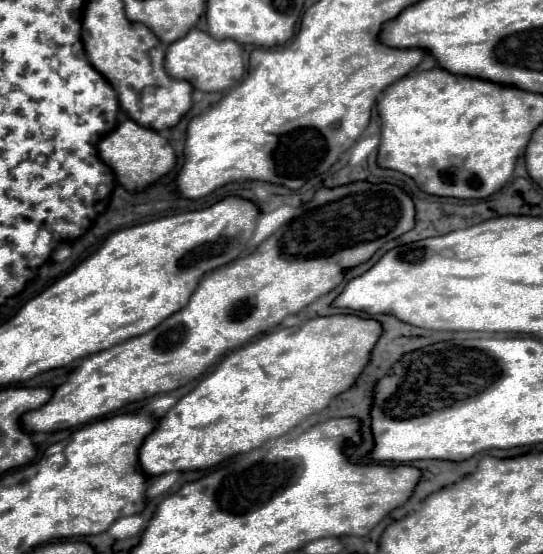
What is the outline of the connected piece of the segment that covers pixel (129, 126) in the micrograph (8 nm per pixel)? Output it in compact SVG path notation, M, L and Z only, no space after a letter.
M132 119L118 123L118 127L112 133L102 137L98 143L98 153L100 153L100 159L108 167L112 167L118 183L128 191L138 191L148 187L150 183L158 181L162 175L172 171L176 165L176 155L170 143L158 131L140 127Z

